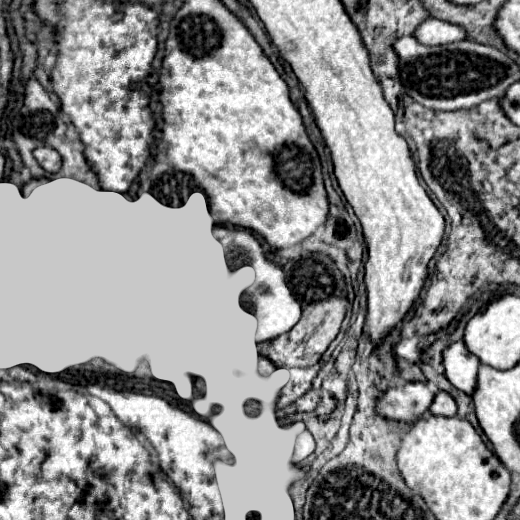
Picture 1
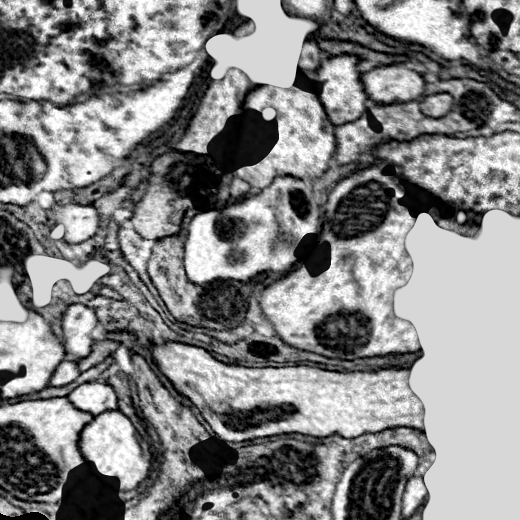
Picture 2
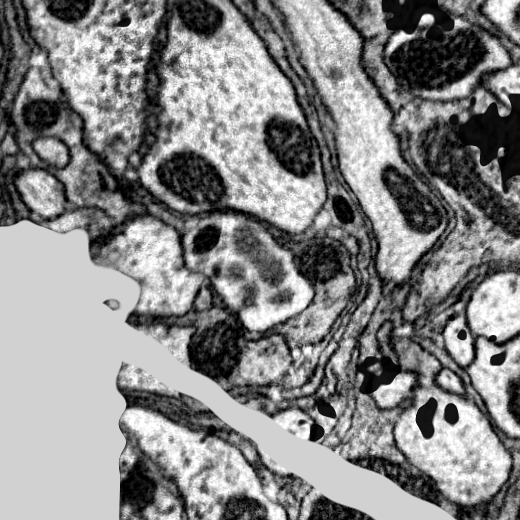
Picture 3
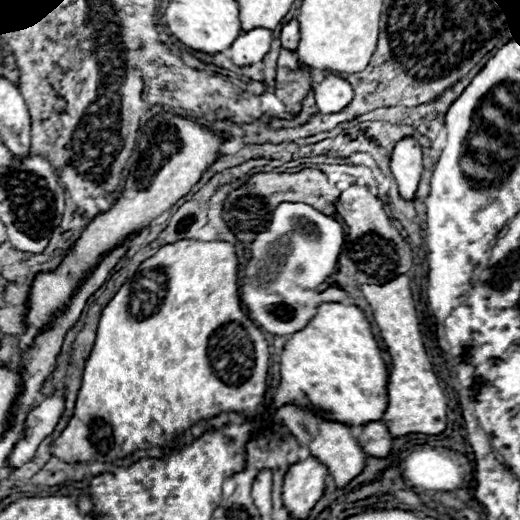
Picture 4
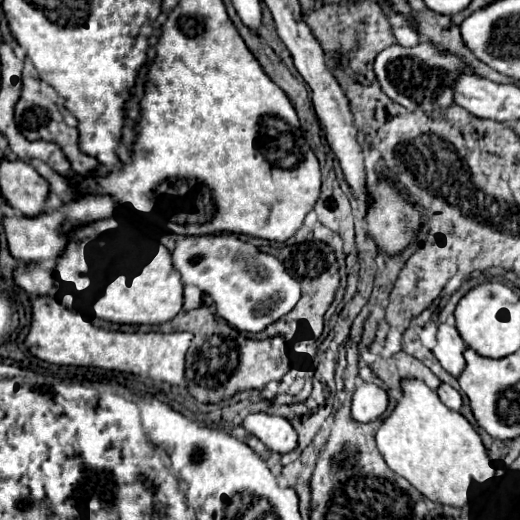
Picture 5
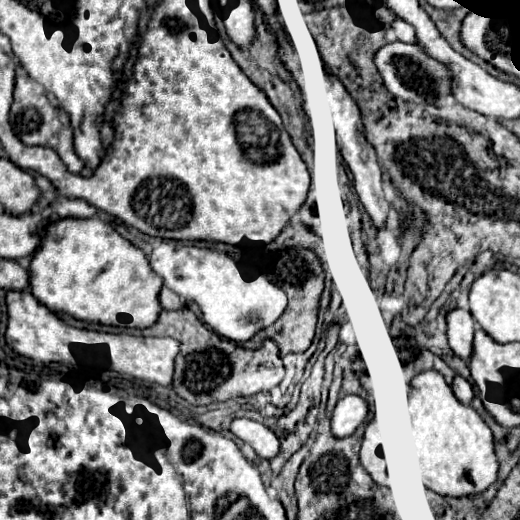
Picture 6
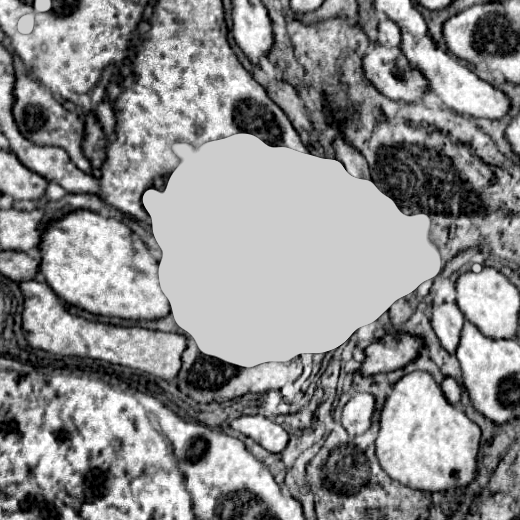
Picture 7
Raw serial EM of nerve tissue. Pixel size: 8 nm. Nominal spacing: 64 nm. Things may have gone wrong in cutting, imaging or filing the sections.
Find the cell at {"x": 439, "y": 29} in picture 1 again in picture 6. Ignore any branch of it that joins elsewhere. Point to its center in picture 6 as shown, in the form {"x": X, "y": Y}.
{"x": 406, "y": 33}

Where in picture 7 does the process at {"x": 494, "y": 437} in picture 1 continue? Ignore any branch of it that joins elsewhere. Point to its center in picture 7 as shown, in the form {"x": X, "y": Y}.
{"x": 505, "y": 382}

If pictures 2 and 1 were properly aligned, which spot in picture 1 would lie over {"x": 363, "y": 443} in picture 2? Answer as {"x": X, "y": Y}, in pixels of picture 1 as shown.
{"x": 393, "y": 102}

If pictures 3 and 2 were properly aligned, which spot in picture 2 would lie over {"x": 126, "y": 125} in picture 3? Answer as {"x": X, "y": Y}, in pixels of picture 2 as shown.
{"x": 438, "y": 173}

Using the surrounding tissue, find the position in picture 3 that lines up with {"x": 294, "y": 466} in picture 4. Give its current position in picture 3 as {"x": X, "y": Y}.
{"x": 59, "y": 190}

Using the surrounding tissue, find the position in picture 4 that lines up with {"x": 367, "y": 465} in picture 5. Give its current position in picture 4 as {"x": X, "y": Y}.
{"x": 390, "y": 59}

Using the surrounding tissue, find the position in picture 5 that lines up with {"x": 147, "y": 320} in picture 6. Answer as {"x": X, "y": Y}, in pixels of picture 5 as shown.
{"x": 165, "y": 313}

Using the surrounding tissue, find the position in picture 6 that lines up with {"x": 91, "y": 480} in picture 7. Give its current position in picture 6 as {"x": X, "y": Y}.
{"x": 87, "y": 481}

